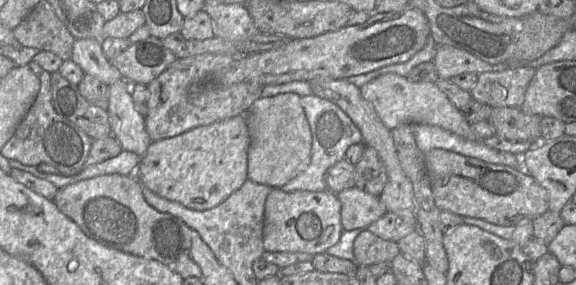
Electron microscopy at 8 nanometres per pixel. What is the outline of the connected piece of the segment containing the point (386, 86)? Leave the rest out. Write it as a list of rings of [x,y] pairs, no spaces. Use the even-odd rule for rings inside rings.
[[[395,73],[381,75],[360,88],[362,97],[370,102],[383,124],[392,130],[399,125],[436,125],[458,136],[480,140],[473,127],[448,97],[432,82],[412,82]]]

